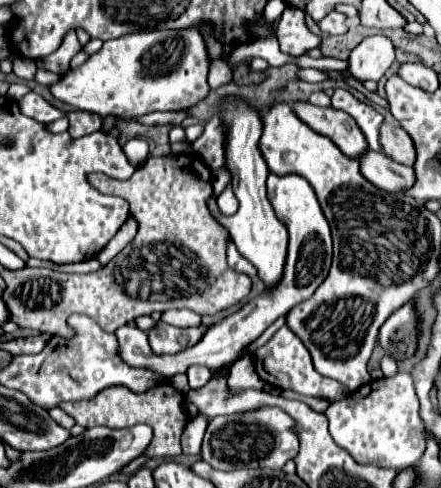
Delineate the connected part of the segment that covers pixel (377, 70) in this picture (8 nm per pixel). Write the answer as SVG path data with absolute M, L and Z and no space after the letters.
M365 37L349 55L349 71L357 79L379 81L395 61L395 47L389 37Z

